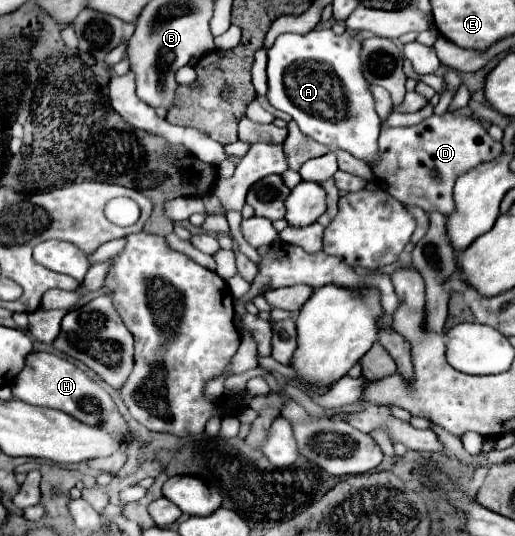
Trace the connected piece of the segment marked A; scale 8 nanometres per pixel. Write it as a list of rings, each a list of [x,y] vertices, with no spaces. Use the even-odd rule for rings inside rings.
[[[314,28],[308,34],[280,34],[268,50],[266,98],[274,108],[290,114],[306,136],[372,164],[378,160],[376,142],[382,120],[374,110],[358,52],[358,40],[346,32],[336,36],[330,28]]]

